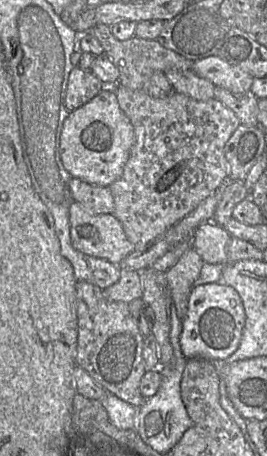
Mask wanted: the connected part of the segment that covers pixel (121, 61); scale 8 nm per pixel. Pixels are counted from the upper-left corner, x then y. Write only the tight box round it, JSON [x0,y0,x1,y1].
[90,23,194,90]

